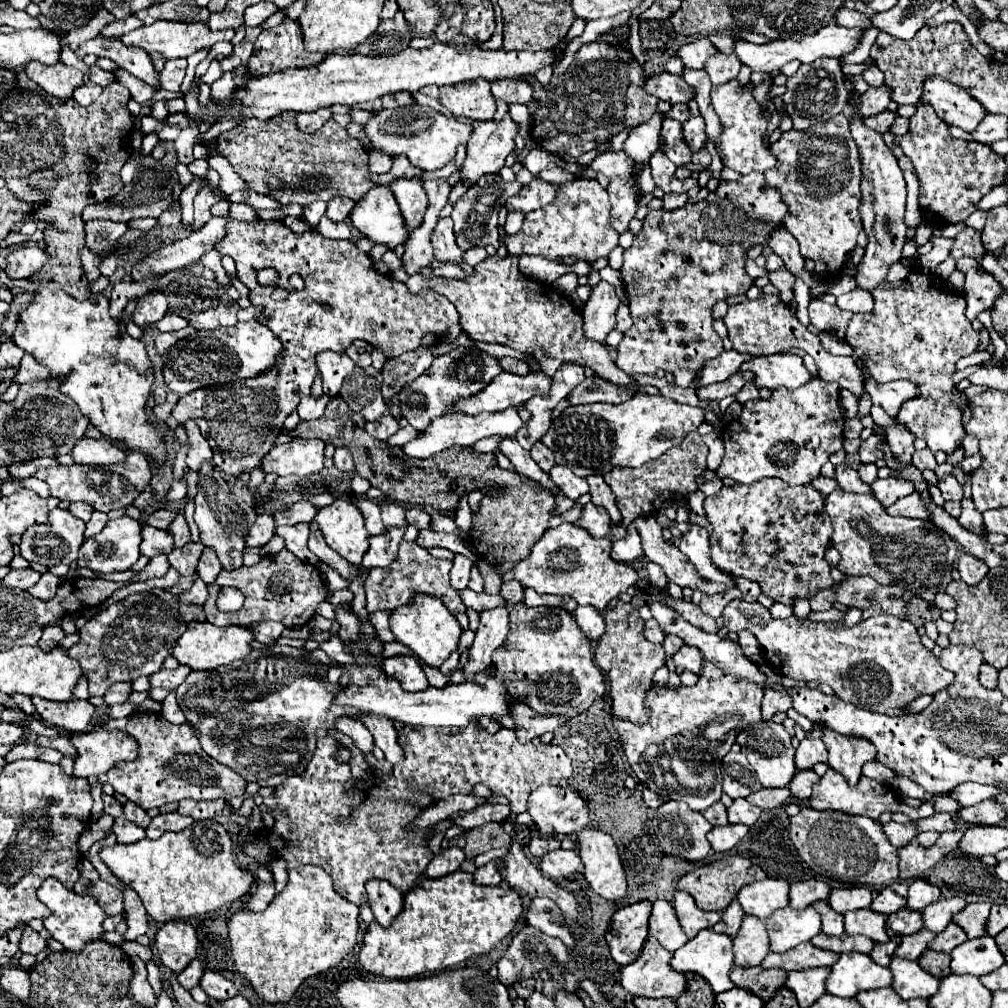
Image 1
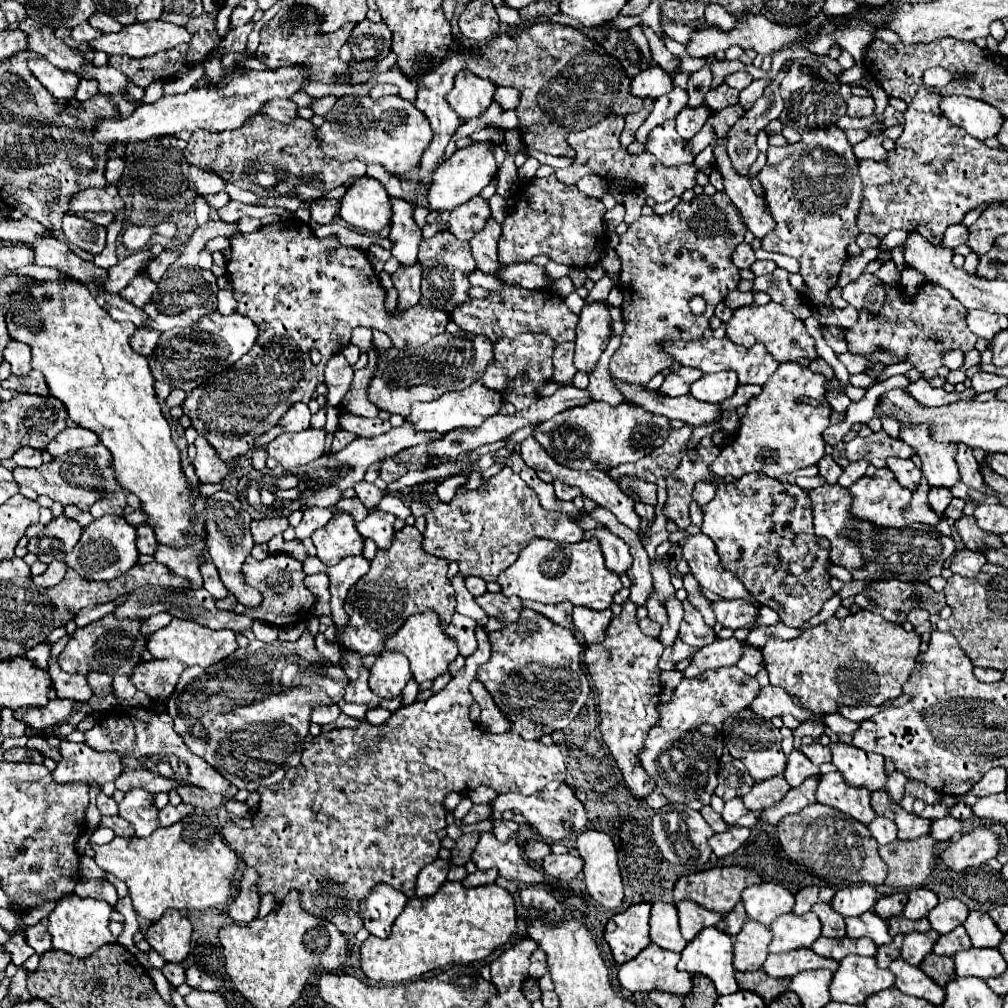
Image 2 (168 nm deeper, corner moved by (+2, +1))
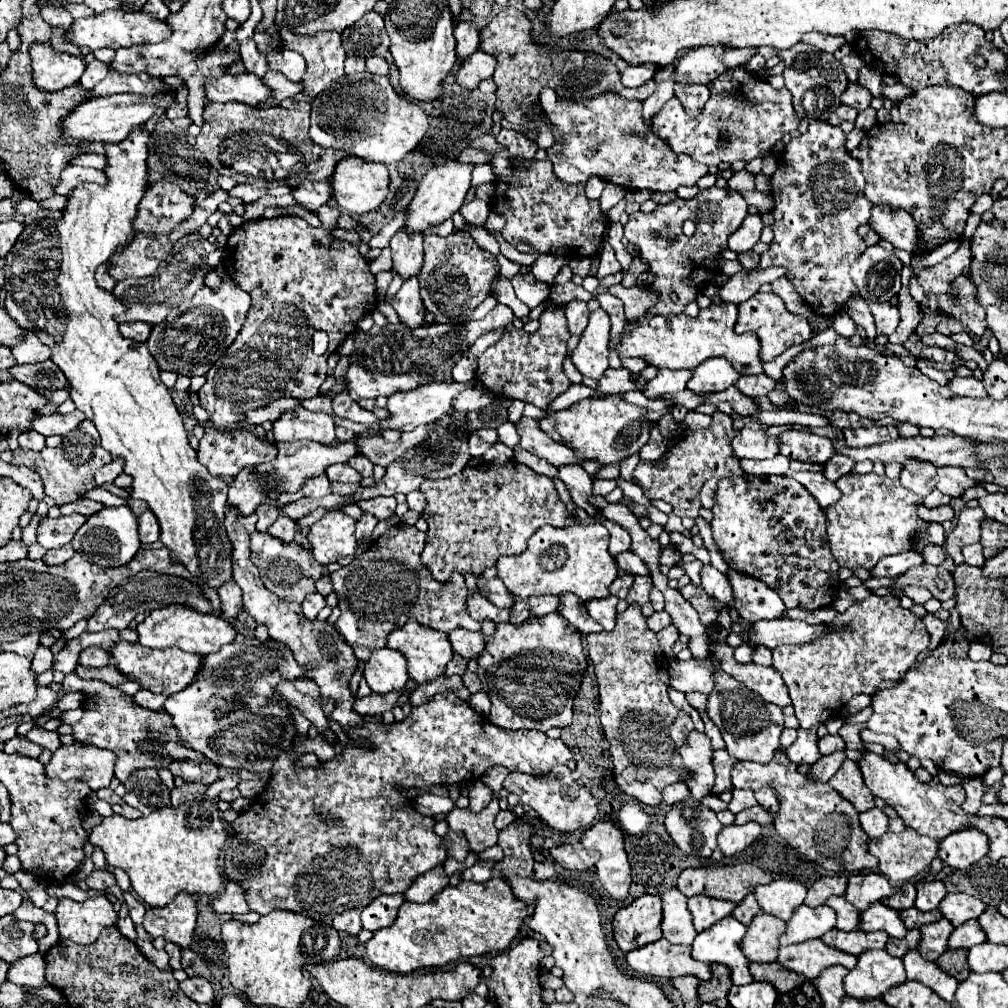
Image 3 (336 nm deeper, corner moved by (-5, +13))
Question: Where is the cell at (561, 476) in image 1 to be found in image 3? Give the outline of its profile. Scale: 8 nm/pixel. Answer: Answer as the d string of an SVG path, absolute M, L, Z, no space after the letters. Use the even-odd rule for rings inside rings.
M557 466L559 478L567 484L567 490L571 494L571 500L583 508L591 518L599 516L599 510L589 502L593 498L593 478L581 468L581 466Z

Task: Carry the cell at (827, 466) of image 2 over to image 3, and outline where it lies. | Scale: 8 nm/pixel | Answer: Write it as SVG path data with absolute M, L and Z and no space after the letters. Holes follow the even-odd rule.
M785 430L779 434L779 454L799 460L825 464L835 454L833 444L825 436L817 436L805 430Z

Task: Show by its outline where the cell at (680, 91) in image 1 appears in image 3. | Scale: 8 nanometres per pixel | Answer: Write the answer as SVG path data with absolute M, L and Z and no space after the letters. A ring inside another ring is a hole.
M641 64L641 66L629 66L621 72L621 82L625 88L637 88L653 78L655 64Z

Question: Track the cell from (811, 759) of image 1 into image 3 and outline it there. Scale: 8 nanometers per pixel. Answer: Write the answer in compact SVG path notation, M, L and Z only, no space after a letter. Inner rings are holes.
M827 734L825 738L819 740L819 750L821 750L821 754L831 754L835 750L845 750L845 742L843 742L843 738L839 734L837 736Z

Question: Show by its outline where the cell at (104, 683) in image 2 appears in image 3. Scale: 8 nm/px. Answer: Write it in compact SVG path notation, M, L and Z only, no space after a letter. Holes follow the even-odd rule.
M85 648L79 654L79 664L81 666L91 666L91 668L101 668L109 664L109 654L103 648Z

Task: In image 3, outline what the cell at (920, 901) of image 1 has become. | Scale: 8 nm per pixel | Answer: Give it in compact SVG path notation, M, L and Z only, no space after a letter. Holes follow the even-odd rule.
M927 880L927 882L917 882L917 900L915 906L923 912L935 910L939 902L947 896L945 884L939 880Z

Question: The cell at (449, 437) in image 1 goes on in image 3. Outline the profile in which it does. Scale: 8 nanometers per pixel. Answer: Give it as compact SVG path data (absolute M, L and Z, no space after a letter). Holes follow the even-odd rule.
M293 440L287 444L277 444L277 448L279 448L279 456L273 462L245 468L233 478L233 482L229 484L229 498L227 498L229 508L237 508L241 514L251 514L267 496L275 498L281 492L297 492L301 490L305 480L323 474L327 464L337 464L337 462L345 464L351 456L359 454L353 440L337 444L337 446L323 446L323 444L315 444L309 440L307 442Z

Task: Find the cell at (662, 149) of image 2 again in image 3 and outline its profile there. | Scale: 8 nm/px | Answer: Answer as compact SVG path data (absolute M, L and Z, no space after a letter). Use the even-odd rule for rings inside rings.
M731 68L709 84L711 98L703 106L697 118L685 114L679 100L669 100L651 120L651 126L669 146L687 154L705 166L719 166L721 162L753 160L771 152L777 140L791 134L799 126L799 116L791 104L791 92L787 88L775 90L769 82L759 80L745 68ZM719 140L727 140L725 148L719 148Z

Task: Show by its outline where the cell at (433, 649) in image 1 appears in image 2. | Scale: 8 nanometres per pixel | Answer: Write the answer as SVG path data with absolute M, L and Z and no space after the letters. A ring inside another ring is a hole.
M422 612L420 616L410 616L398 632L388 636L386 650L398 650L410 660L410 670L416 682L434 680L436 676L446 672L448 664L458 656L456 642L446 634L436 612Z

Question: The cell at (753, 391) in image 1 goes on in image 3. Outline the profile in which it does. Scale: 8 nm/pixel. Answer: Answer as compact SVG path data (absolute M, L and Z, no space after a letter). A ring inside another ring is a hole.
M757 374L757 376L741 376L735 386L739 388L739 392L743 392L745 396L751 398L763 398L767 396L767 392L775 390L775 380L765 376L765 374Z

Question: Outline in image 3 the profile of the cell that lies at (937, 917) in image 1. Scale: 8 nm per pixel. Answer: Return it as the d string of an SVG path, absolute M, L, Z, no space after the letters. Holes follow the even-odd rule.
M957 892L957 894L947 894L941 900L939 910L941 910L943 918L947 918L953 926L961 926L967 920L973 920L973 918L981 916L987 910L987 904L973 898L973 896Z

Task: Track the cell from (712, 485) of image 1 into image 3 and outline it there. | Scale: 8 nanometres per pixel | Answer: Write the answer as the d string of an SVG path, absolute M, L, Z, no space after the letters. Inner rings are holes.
M711 478L711 480L703 486L703 490L701 490L701 502L703 502L703 508L707 508L707 510L711 510L711 508L715 506L715 490L717 490L717 482L719 482L719 480Z

